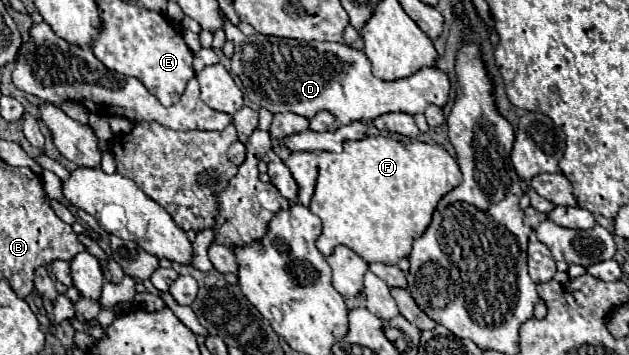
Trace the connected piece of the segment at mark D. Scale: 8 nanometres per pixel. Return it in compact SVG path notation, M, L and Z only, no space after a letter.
M222 16L222 18L224 18L224 32L226 32L228 40L232 40L236 46L236 52L232 56L232 74L240 78L246 98L256 106L268 108L272 114L296 112L300 116L312 118L320 110L330 110L340 124L350 124L350 122L370 122L376 116L388 114L388 112L408 112L414 116L414 114L422 114L424 108L430 104L436 104L442 108L450 100L452 82L450 82L448 74L444 74L436 66L426 66L408 78L386 82L386 80L376 78L370 72L370 60L366 58L366 54L360 50L354 50L348 44L288 40L288 38L262 36L262 34L246 36L226 16Z

